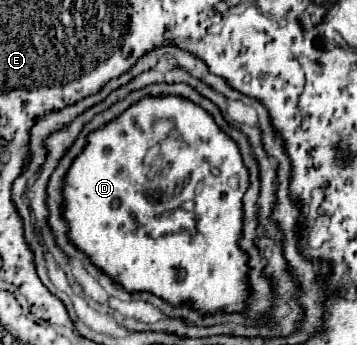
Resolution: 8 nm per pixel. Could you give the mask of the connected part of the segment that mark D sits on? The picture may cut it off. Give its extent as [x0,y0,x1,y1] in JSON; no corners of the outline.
[62,96,252,316]

